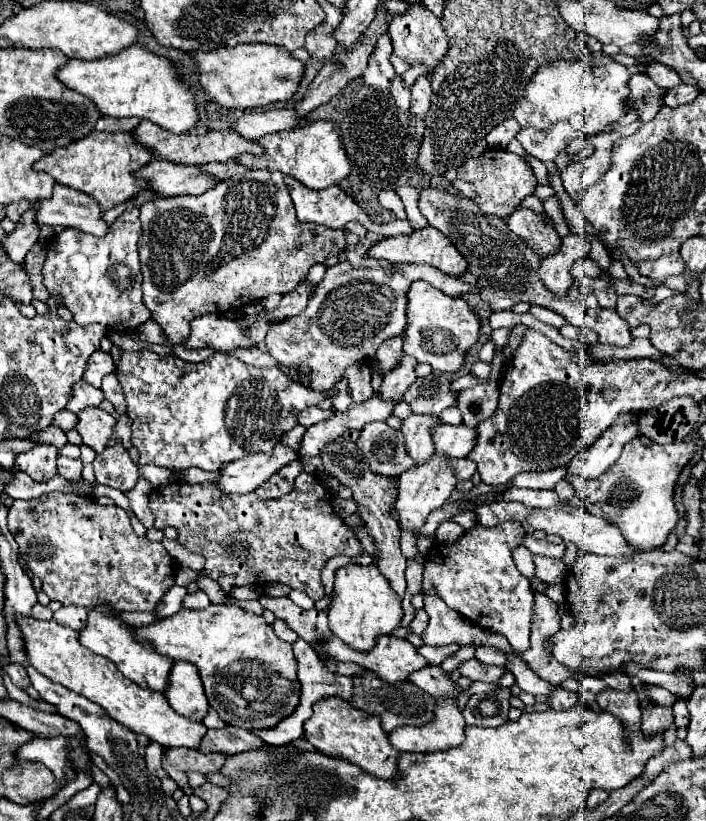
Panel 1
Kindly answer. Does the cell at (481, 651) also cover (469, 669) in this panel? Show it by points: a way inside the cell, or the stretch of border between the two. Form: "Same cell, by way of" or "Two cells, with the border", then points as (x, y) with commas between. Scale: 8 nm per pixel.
Two cells, with the border (475, 657), (484, 664), (507, 666)

